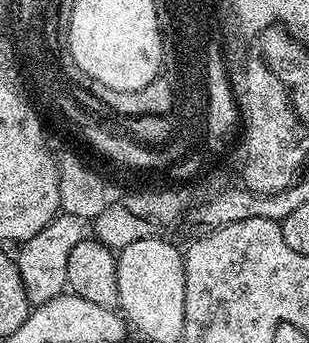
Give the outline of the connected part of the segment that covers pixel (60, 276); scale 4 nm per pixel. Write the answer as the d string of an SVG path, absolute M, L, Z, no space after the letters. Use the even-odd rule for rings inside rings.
M63 212L57 214L38 235L32 236L19 246L20 253L16 255L16 262L31 304L44 304L65 292L68 284L70 252L73 251L75 244L89 240L93 233L94 223L91 218Z

